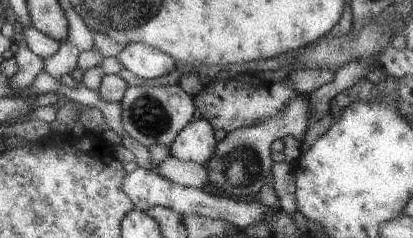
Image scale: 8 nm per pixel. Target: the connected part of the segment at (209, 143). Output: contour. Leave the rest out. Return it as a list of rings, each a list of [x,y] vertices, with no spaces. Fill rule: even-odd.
[[[200,118],[188,122],[178,132],[174,141],[168,145],[169,155],[183,162],[205,166],[216,144],[210,123]]]

